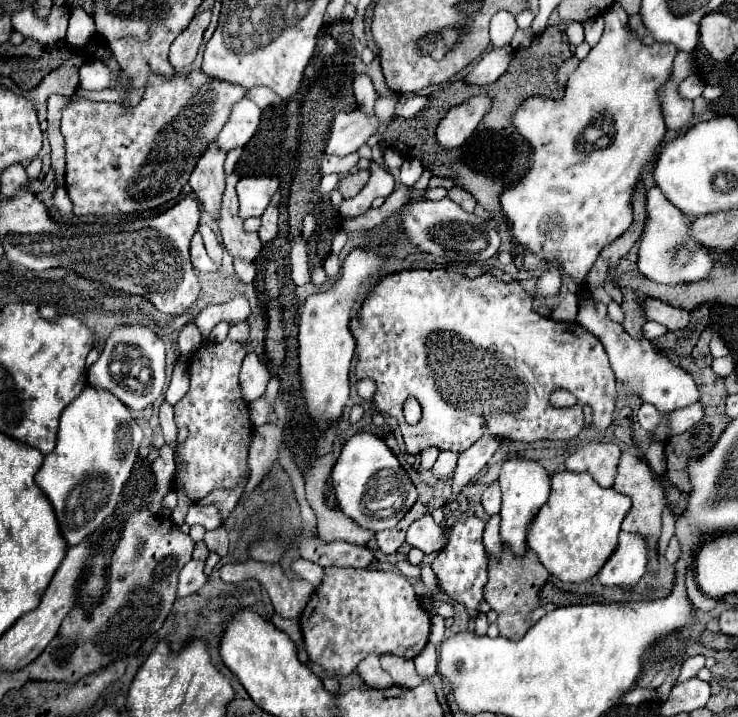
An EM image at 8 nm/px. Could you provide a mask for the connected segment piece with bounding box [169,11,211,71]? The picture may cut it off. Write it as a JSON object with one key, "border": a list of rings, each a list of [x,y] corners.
{"border":[[[211,11],[201,13],[189,23],[187,31],[183,31],[179,39],[175,39],[175,43],[171,45],[171,53],[169,53],[169,61],[175,67],[175,71],[181,71],[195,61],[203,33],[209,27],[209,21],[211,21]]]}

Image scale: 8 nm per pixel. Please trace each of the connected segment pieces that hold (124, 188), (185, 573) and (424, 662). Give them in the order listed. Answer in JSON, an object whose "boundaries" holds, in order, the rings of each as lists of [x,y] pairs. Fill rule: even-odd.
{"boundaries":[[[[201,69],[191,75],[175,75],[175,79],[159,79],[151,75],[147,95],[143,95],[137,107],[123,107],[119,103],[95,103],[87,99],[73,101],[63,111],[61,133],[67,149],[67,173],[65,185],[75,215],[125,215],[157,209],[179,197],[181,187],[189,181],[189,175],[199,155],[213,143],[223,129],[231,107],[245,97],[243,87],[231,83],[219,83],[207,79]]],[[[191,559],[183,571],[179,573],[179,587],[177,587],[177,595],[179,597],[187,597],[195,591],[199,591],[205,583],[207,583],[207,577],[203,573],[203,561],[195,561]]],[[[427,643],[425,649],[413,660],[419,675],[423,675],[423,677],[435,675],[435,669],[437,669],[437,647],[433,643]]]]}

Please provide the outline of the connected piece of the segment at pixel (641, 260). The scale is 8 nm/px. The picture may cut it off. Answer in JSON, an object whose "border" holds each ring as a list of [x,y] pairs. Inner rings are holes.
{"border":[[[657,187],[647,191],[647,215],[649,219],[645,223],[637,251],[637,269],[641,275],[663,285],[687,285],[707,279],[715,259],[707,247],[689,235],[693,219],[663,199],[663,193]]]}

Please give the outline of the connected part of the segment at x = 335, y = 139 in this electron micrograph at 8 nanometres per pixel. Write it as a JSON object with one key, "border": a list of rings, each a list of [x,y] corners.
{"border":[[[361,109],[335,115],[335,121],[331,125],[331,137],[327,141],[327,153],[343,157],[357,151],[361,145],[367,143],[371,135],[377,133],[379,125],[381,119],[375,113],[367,115]]]}

